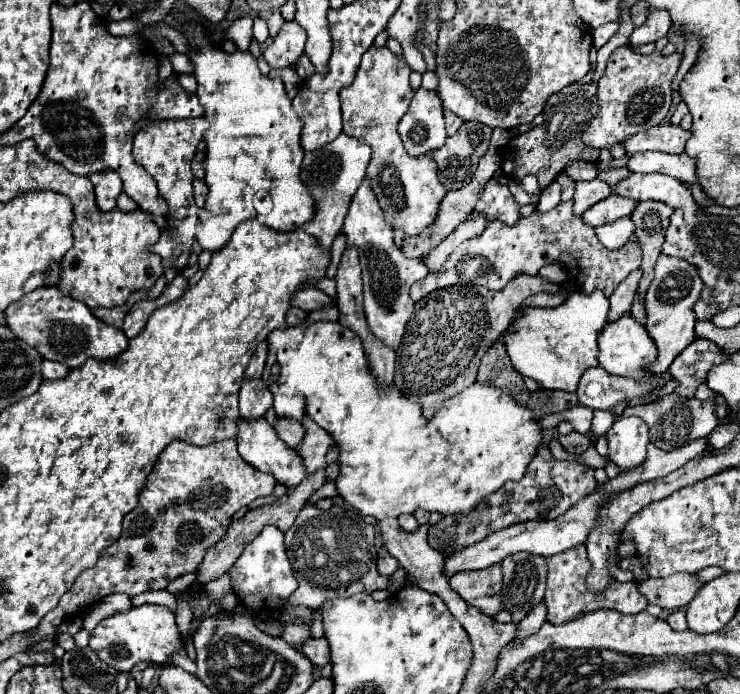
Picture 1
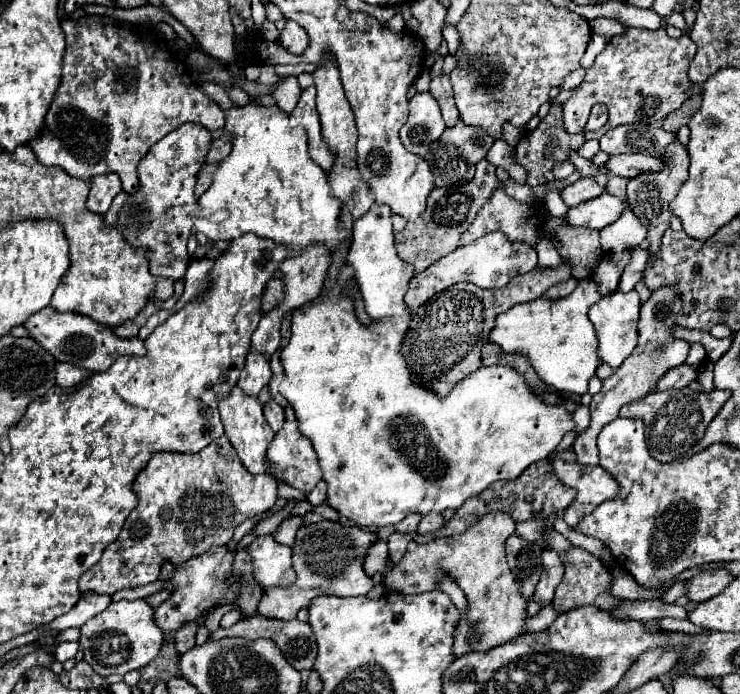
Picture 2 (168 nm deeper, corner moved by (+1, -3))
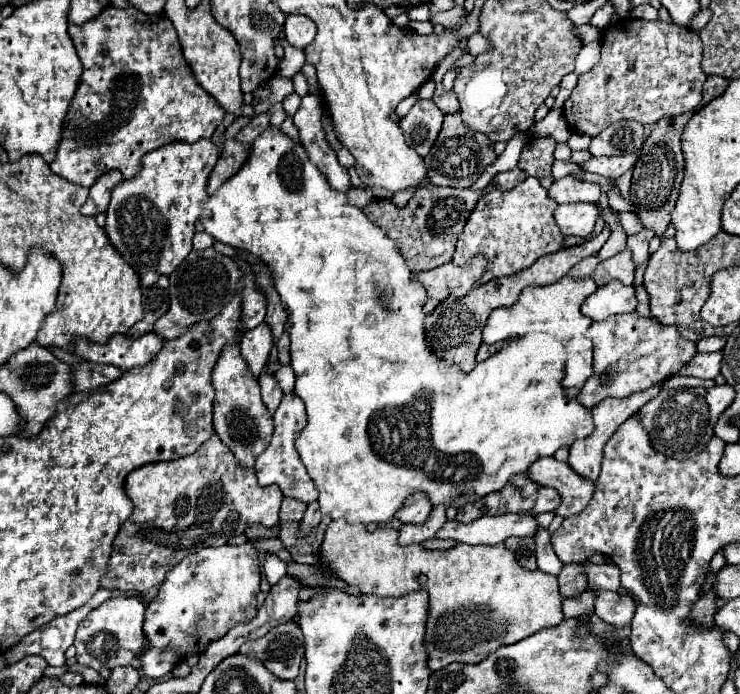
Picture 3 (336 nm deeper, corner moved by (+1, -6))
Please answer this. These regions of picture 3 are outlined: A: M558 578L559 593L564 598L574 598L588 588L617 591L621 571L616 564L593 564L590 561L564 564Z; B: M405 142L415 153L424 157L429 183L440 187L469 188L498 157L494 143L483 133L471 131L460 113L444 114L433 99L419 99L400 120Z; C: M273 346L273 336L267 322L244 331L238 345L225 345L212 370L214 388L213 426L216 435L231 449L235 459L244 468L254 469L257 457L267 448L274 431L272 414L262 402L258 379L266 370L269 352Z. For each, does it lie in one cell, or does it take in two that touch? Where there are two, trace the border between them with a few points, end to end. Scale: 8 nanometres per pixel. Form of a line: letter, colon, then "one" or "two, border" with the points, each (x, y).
A: two, border (578, 562), (584, 575), (589, 587)
B: two, border (446, 114), (432, 146), (424, 157)
C: two, border (238, 344), (239, 354), (246, 364), (247, 370), (257, 379)

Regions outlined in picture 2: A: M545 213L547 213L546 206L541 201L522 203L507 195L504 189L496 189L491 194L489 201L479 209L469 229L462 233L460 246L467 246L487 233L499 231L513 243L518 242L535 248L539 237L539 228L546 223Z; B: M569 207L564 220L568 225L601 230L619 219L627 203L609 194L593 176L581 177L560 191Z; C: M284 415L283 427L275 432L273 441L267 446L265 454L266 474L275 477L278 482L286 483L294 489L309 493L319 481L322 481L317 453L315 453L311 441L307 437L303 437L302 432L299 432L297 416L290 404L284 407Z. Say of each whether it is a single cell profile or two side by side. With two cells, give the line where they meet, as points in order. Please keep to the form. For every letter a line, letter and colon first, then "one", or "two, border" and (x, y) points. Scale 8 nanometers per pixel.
A: one
B: two, border (605, 192), (603, 191), (592, 199), (569, 207)
C: one

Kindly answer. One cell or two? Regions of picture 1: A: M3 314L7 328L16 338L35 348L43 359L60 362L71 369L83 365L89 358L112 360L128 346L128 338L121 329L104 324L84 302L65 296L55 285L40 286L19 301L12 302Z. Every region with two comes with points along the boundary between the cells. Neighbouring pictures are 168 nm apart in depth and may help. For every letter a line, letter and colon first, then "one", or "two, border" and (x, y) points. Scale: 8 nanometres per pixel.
A: one

